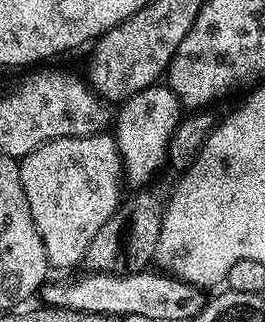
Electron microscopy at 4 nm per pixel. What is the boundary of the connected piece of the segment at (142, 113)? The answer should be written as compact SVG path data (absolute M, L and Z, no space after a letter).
M154 85L136 91L132 97L124 100L115 111L115 138L117 147L121 150L121 162L126 176L129 175L141 185L148 175L156 173L157 169L166 162L169 154L169 139L178 123L183 118L181 102L177 95L167 85Z

